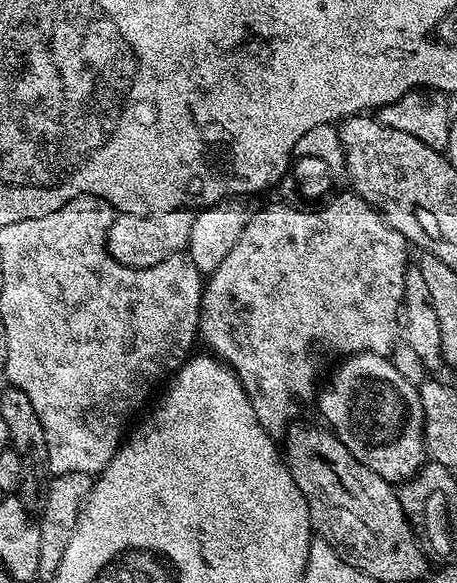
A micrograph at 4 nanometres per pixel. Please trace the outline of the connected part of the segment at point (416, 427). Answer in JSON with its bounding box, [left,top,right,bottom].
[316,354,428,484]

